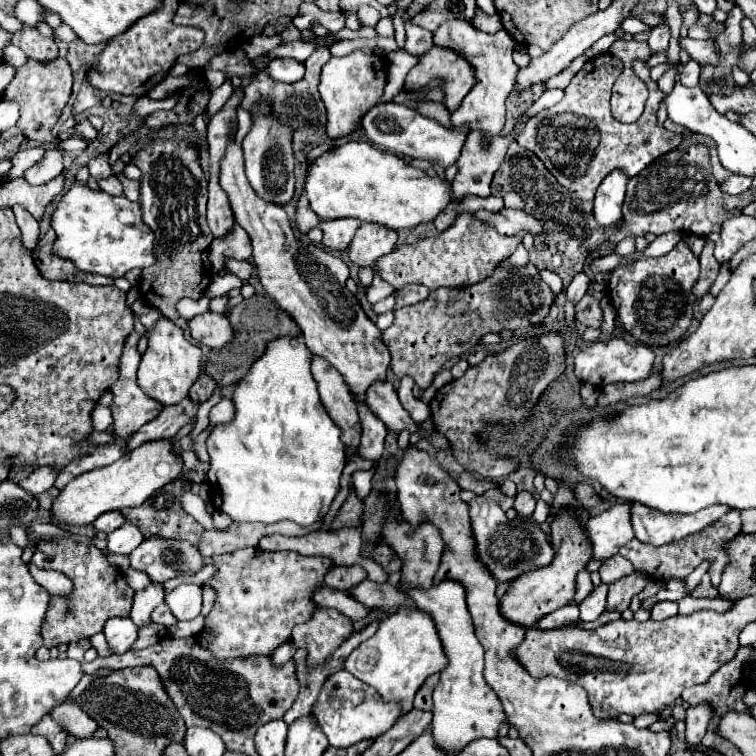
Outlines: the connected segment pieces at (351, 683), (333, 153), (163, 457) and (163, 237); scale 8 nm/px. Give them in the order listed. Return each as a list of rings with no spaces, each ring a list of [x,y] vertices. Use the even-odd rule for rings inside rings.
[[[341,670],[327,678],[313,706],[313,716],[321,724],[331,746],[347,748],[359,740],[377,738],[383,732],[387,732],[401,716],[401,710],[399,710],[399,702],[383,702],[383,698],[375,694],[375,688],[363,684],[359,678],[351,676],[347,670]]]
[[[343,142],[333,146],[305,170],[305,192],[311,204],[311,210],[325,222],[337,218],[357,218],[361,222],[379,222],[391,226],[393,230],[413,228],[421,222],[431,222],[447,204],[449,204],[449,182],[443,182],[439,176],[429,178],[423,170],[407,166],[399,156],[391,152],[377,150],[367,142]]]
[[[171,440],[167,442],[147,442],[123,458],[115,460],[109,466],[95,468],[87,474],[81,474],[73,482],[61,490],[61,494],[53,500],[51,514],[59,522],[69,522],[73,526],[95,522],[103,512],[121,510],[127,506],[141,506],[155,490],[173,482],[183,472],[183,460],[179,460],[173,452]]]
[[[179,140],[179,142],[149,142],[145,144],[137,156],[133,158],[135,166],[143,172],[141,176],[141,212],[143,212],[143,222],[153,230],[155,234],[155,254],[157,260],[153,266],[145,268],[141,274],[141,282],[139,282],[139,292],[141,298],[163,312],[163,316],[175,320],[179,327],[183,330],[189,342],[197,342],[190,335],[187,322],[189,320],[181,318],[177,312],[177,302],[181,298],[191,298],[191,300],[199,300],[209,282],[211,282],[211,264],[207,258],[207,250],[209,244],[213,242],[213,234],[211,230],[207,230],[207,216],[205,216],[205,206],[207,206],[207,178],[199,166],[199,152],[195,146],[191,146],[187,140]]]

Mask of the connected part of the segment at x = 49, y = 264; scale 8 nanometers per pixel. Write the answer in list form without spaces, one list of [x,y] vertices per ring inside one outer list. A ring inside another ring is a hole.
[[[47,230],[47,234],[39,240],[39,246],[33,252],[35,264],[47,280],[71,280],[71,282],[87,282],[87,284],[111,284],[113,278],[97,276],[97,274],[87,274],[75,268],[71,260],[65,260],[53,252],[53,242],[55,242],[55,232]]]

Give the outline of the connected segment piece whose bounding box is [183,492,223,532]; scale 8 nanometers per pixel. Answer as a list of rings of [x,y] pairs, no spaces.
[[[187,492],[187,494],[183,496],[183,504],[185,504],[183,508],[185,508],[191,516],[195,516],[195,520],[197,520],[205,530],[211,530],[211,532],[223,532],[221,528],[215,526],[211,514],[209,514],[207,508],[205,508],[205,502],[203,502],[199,496],[195,496],[193,492]]]

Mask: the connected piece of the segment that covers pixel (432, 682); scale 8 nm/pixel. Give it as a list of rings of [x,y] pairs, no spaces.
[[[431,674],[423,682],[423,686],[419,688],[419,692],[415,696],[415,702],[413,702],[415,708],[419,708],[419,710],[431,710],[431,694],[433,694],[433,688],[437,686],[437,682],[439,682],[439,674]]]

